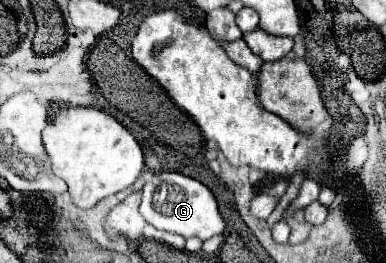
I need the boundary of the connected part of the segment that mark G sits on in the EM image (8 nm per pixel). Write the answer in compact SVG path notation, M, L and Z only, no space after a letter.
M154 173L152 179L144 183L140 215L156 229L182 235L185 239L198 237L206 241L214 235L222 235L224 231L224 221L220 217L218 203L212 191L200 181L182 173Z

